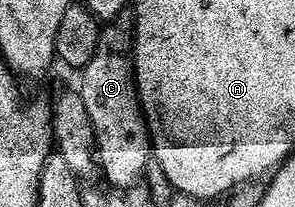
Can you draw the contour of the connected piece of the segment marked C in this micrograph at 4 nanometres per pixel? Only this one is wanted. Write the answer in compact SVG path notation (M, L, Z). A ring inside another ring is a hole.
M108 21L101 26L98 49L79 72L78 90L86 114L90 116L96 142L96 161L99 174L108 178L112 187L131 189L140 179L153 158L152 140L148 134L148 121L136 93L134 66L134 27L131 22Z

